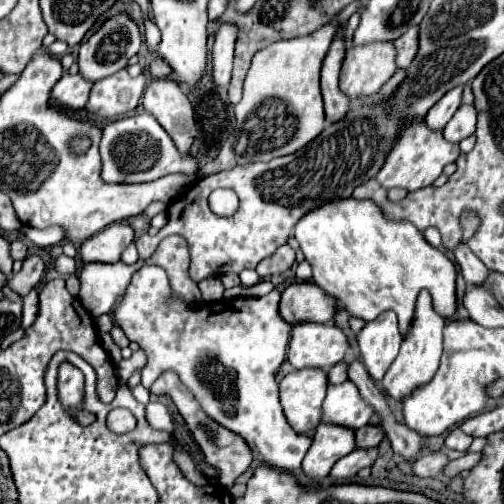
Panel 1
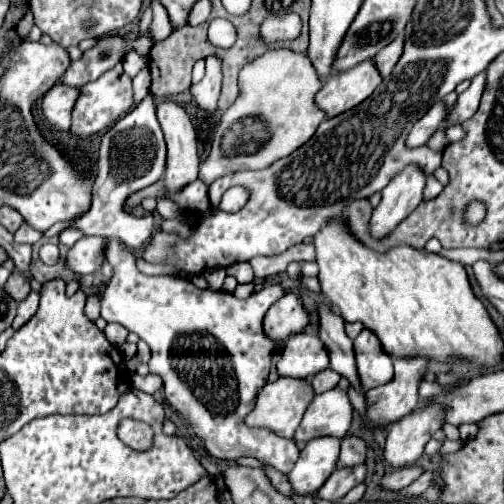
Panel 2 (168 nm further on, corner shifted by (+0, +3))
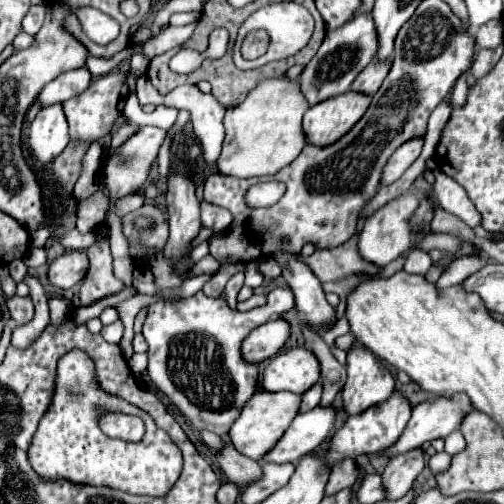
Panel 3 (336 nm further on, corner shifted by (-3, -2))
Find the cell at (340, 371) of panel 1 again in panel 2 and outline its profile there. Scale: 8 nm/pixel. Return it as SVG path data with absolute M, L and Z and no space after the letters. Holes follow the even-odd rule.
M331 368L321 370L319 374L315 374L315 376L311 378L313 392L315 392L315 394L321 394L321 392L327 392L327 390L335 388L335 386L337 386L337 382L339 382L339 378L341 378L341 376L339 376L337 372L333 372Z

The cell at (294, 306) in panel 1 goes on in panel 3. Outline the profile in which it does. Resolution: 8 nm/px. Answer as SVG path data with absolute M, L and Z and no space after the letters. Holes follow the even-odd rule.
M276 317L260 327L256 327L242 343L242 355L250 363L262 363L274 357L290 337L290 325L282 317Z

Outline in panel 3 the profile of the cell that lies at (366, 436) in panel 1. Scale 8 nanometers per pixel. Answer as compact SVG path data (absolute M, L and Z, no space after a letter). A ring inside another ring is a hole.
M346 457L338 463L334 463L332 471L330 471L330 479L328 479L328 485L326 485L326 495L334 495L346 487L352 487L358 479L358 467L354 463L354 459Z

